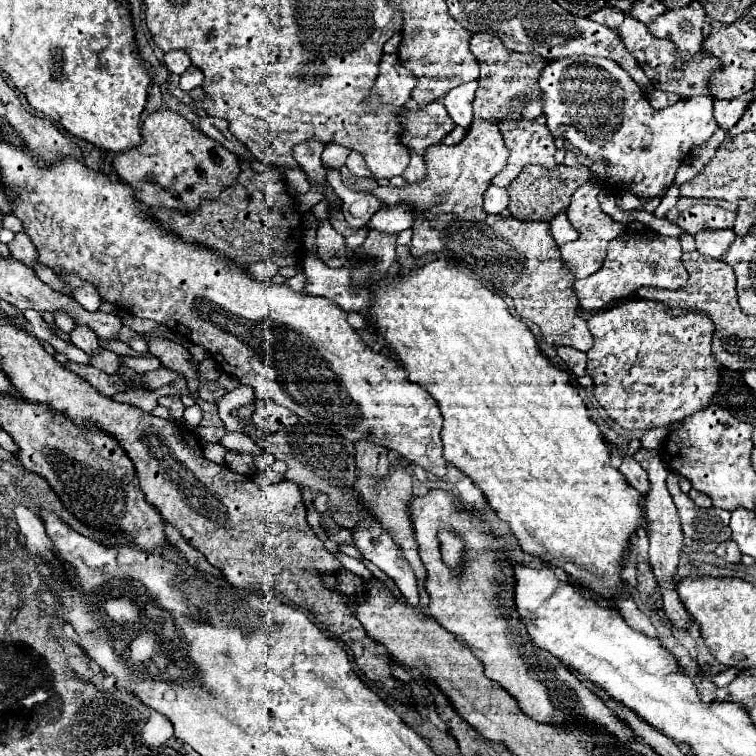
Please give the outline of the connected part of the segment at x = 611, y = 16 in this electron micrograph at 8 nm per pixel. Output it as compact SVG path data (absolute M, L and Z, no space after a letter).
M604 7L604 9L598 9L592 15L588 15L588 19L602 23L602 25L610 25L612 29L618 29L618 25L624 21L624 17L626 17L624 11L612 9L612 7Z

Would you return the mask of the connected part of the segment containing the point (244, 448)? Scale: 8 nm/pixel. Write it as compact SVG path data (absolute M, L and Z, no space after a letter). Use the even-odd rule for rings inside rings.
M228 432L221 439L220 443L227 449L248 453L252 456L259 455L264 451L255 445L255 442L249 436L239 432Z

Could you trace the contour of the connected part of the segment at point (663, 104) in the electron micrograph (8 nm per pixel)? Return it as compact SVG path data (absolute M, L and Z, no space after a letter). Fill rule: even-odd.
M653 89L648 94L648 99L652 107L655 109L663 109L675 104L677 101L679 101L680 97L678 97L678 95L675 93Z

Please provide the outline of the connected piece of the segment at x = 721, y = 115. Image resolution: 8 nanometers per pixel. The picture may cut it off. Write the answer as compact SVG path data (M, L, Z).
M744 93L740 97L734 97L734 99L728 99L728 101L714 101L714 119L716 119L718 127L722 127L726 131L730 127L734 127L736 121L742 117L750 99L752 99L752 95Z

